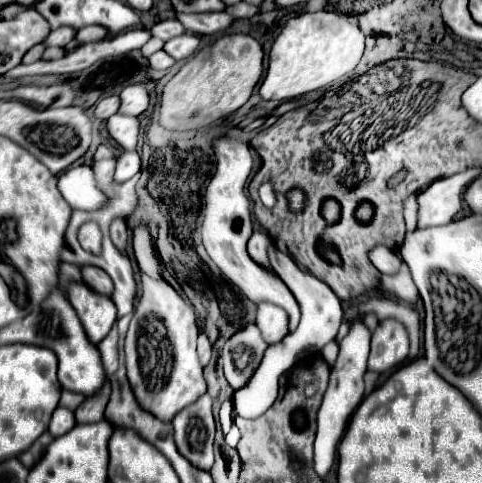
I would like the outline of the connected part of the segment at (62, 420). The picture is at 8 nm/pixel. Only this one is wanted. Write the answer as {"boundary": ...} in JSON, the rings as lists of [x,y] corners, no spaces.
{"boundary":[[[58,407],[52,415],[52,421],[50,421],[50,435],[52,437],[60,437],[64,433],[68,433],[72,427],[76,425],[76,419],[74,419],[74,413],[70,409],[64,409],[64,407]]]}

